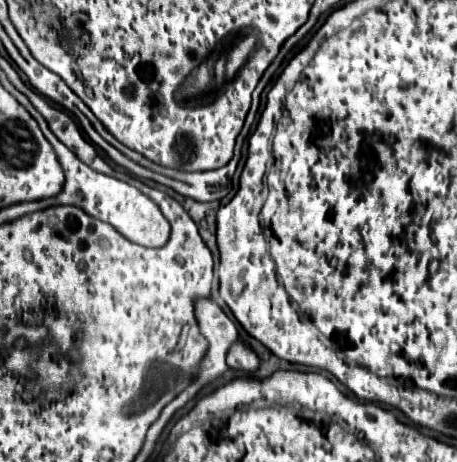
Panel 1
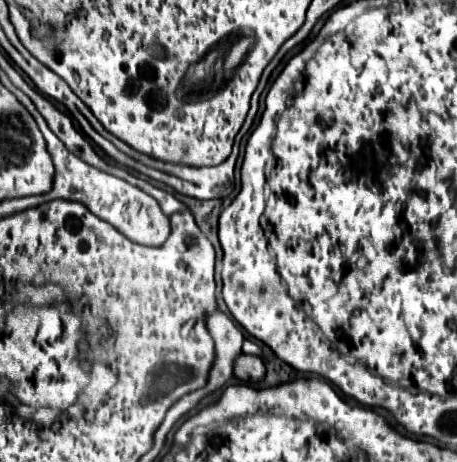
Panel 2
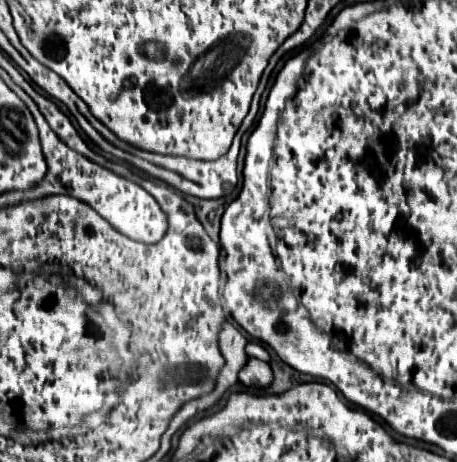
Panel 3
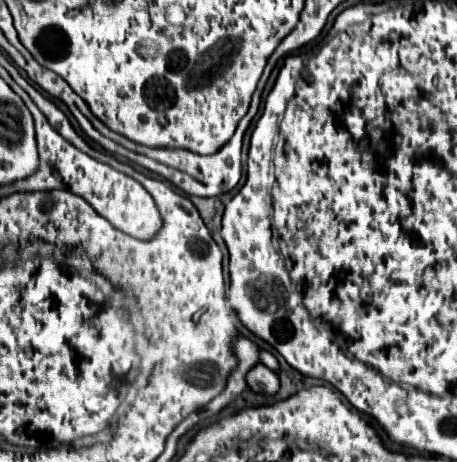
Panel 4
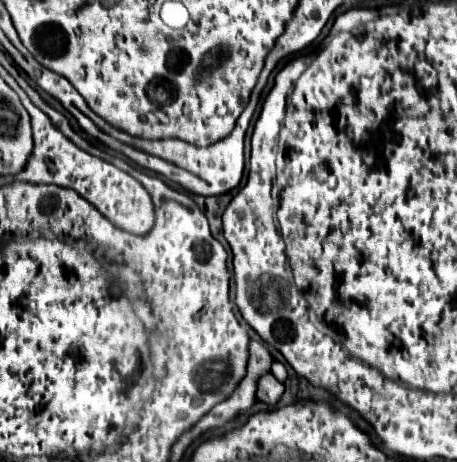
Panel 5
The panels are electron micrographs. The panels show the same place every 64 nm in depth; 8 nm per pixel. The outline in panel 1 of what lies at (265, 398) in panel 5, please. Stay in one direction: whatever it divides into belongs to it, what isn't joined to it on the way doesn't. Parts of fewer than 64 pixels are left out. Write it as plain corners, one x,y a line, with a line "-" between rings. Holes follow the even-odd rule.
234,342
226,354
226,362
236,372
254,372
258,368
258,356
242,342

